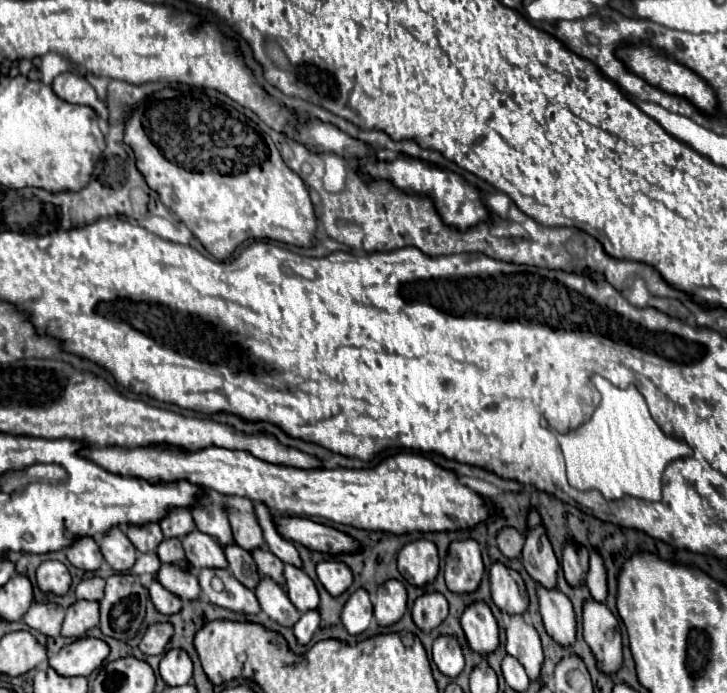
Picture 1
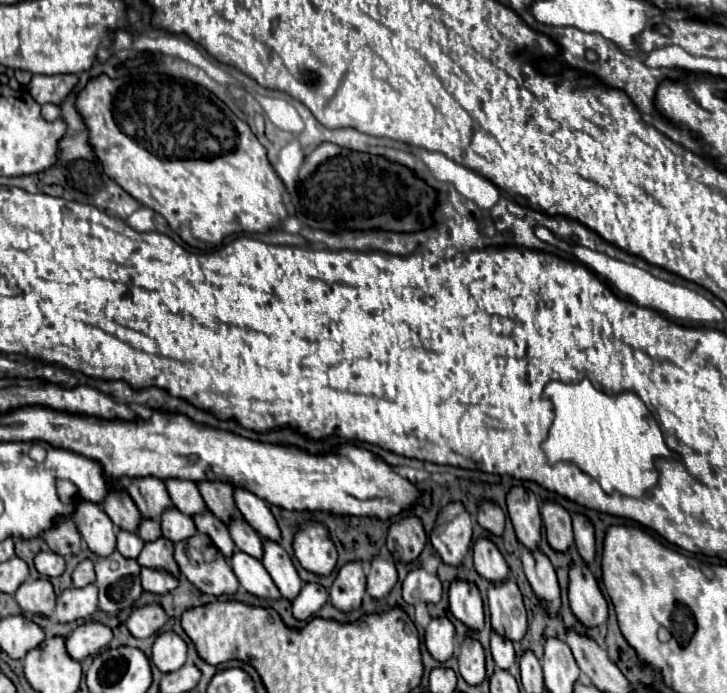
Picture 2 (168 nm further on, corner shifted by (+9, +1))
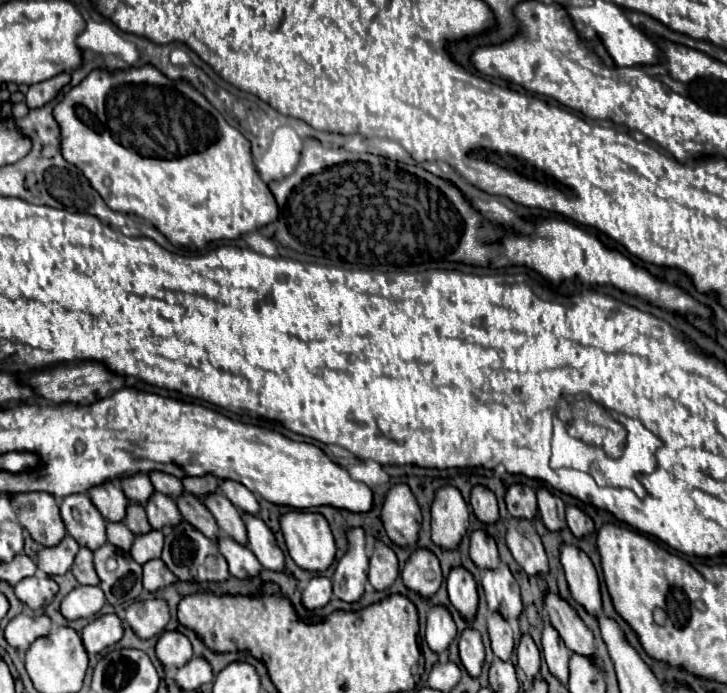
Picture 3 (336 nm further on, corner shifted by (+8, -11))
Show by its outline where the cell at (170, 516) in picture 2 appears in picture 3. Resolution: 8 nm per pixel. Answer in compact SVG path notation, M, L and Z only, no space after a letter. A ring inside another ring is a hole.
M154 492L150 500L146 500L144 508L148 514L148 522L154 530L162 530L164 526L174 526L180 522L180 512L174 498L162 496L162 492Z

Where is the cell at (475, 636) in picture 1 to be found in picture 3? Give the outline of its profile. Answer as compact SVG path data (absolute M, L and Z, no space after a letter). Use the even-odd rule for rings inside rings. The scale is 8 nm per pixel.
M456 566L448 574L448 594L450 602L458 608L458 612L464 618L474 618L476 608L478 608L478 592L476 592L476 582L474 576L464 568Z

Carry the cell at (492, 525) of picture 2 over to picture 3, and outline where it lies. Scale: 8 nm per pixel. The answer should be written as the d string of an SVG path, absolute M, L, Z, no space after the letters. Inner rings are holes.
M474 486L472 494L470 494L470 504L474 514L486 522L492 524L498 520L498 504L496 504L496 496L492 490L488 490L486 486Z

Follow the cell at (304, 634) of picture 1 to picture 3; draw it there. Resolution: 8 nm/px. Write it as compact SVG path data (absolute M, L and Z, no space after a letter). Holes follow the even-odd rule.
M314 576L302 592L302 602L310 610L326 606L330 598L332 598L332 582L326 576Z

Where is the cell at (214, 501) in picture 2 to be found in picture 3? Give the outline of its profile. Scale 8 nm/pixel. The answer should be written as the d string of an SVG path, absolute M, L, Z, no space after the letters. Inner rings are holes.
M186 476L186 480L182 480L182 486L186 492L202 498L208 492L214 492L218 488L218 478L216 476Z

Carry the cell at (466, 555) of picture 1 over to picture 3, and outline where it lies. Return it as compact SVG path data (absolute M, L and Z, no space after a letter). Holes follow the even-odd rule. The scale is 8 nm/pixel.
M440 486L432 502L432 540L454 550L468 528L468 506L454 486Z

